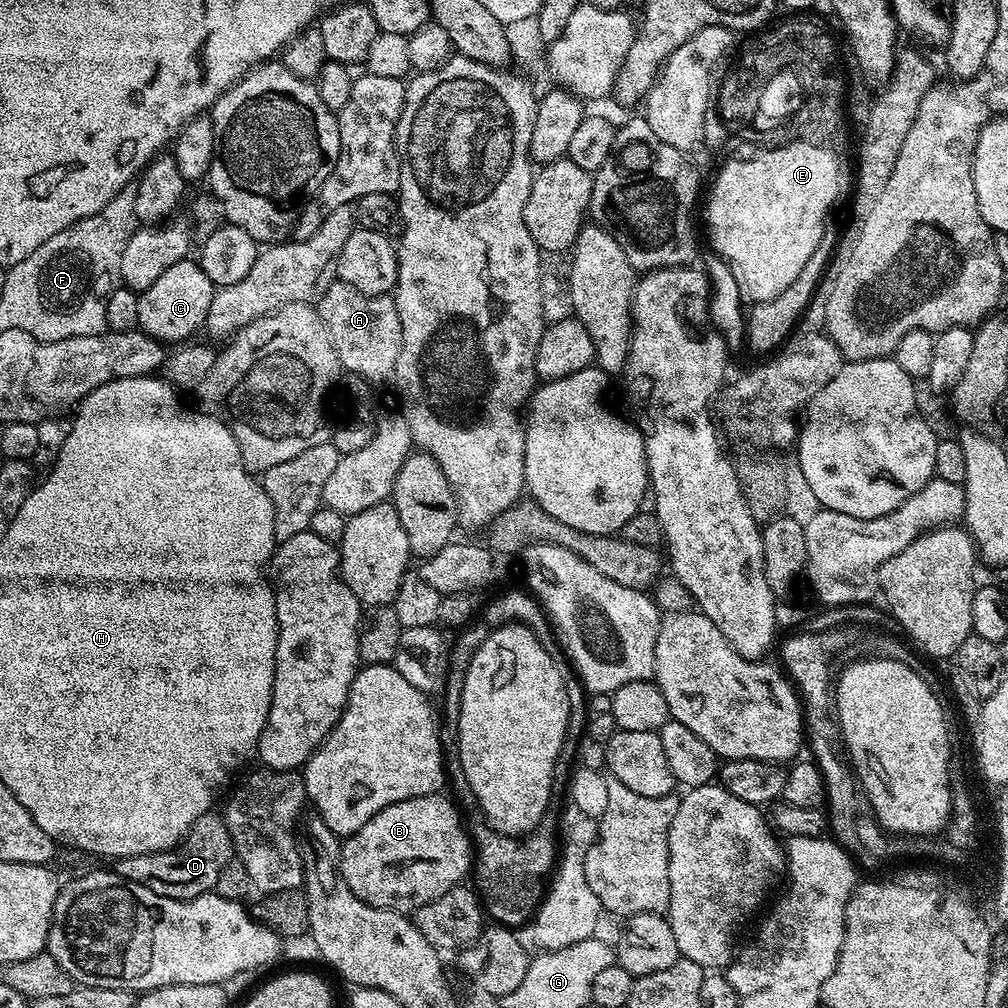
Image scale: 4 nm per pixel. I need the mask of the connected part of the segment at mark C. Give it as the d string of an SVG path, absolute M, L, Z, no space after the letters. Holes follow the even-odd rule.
M189 258L174 262L166 274L158 277L158 282L146 291L139 293L138 328L146 335L163 342L168 346L176 346L188 342L197 331L203 329L206 314L210 314L210 302L214 286L210 278L200 269L195 259ZM180 340L180 341L179 341ZM172 344L172 345L171 345Z

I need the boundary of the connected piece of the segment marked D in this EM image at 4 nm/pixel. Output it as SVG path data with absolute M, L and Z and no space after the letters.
M213 810L202 814L202 818L192 823L192 829L171 852L121 856L115 861L114 870L130 882L138 882L138 886L154 890L154 894L175 900L193 900L195 896L215 889L218 874L222 874L222 866L229 864L232 859L234 853L230 830L224 824L223 815Z

